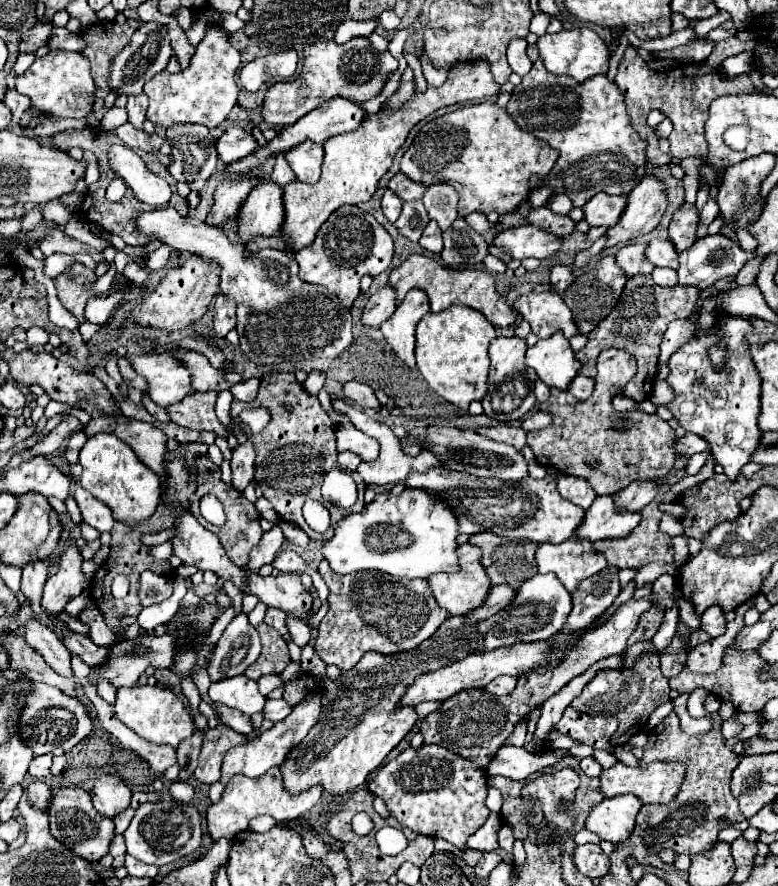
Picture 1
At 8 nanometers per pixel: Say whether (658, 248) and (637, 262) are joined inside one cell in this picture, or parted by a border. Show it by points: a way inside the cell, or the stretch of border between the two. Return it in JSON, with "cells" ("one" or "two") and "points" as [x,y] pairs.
{"cells":"two","points":[[648,243],[646,256],[651,260],[651,263],[655,264],[656,268]]}

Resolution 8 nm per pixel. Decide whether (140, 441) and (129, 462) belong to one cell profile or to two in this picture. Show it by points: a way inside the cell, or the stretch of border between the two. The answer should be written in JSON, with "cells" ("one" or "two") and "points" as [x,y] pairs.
{"cells":"two","points":[[114,434],[121,441],[130,445],[131,449],[137,454],[137,457],[148,468],[155,470],[155,473],[159,474],[164,484]]}

